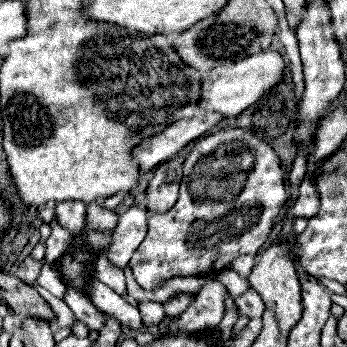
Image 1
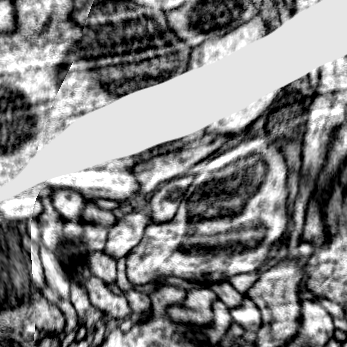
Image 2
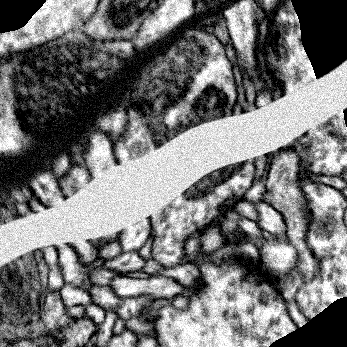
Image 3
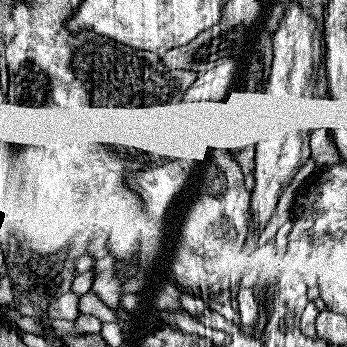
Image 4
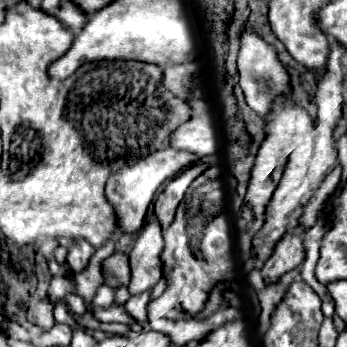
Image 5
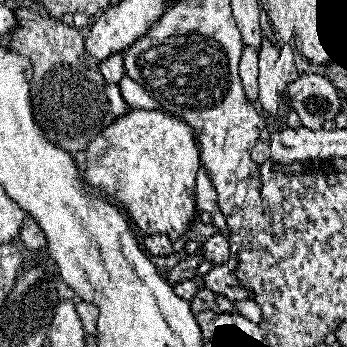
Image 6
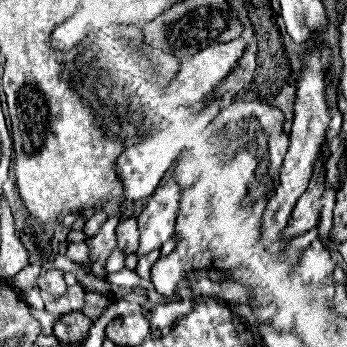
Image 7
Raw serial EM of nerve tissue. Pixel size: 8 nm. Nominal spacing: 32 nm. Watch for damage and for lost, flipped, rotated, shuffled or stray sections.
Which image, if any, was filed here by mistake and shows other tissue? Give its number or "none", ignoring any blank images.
6

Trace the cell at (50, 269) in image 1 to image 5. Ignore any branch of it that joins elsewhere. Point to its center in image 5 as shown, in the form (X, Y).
(62, 316)

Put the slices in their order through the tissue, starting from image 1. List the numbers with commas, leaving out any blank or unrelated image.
1, 2, 3, 4, 5, 7

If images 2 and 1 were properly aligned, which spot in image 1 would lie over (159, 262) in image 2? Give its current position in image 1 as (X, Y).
(169, 261)

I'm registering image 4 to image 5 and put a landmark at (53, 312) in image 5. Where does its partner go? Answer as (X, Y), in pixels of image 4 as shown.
(79, 304)

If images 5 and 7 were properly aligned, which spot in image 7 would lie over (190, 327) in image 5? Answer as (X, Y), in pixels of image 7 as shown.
(163, 313)

